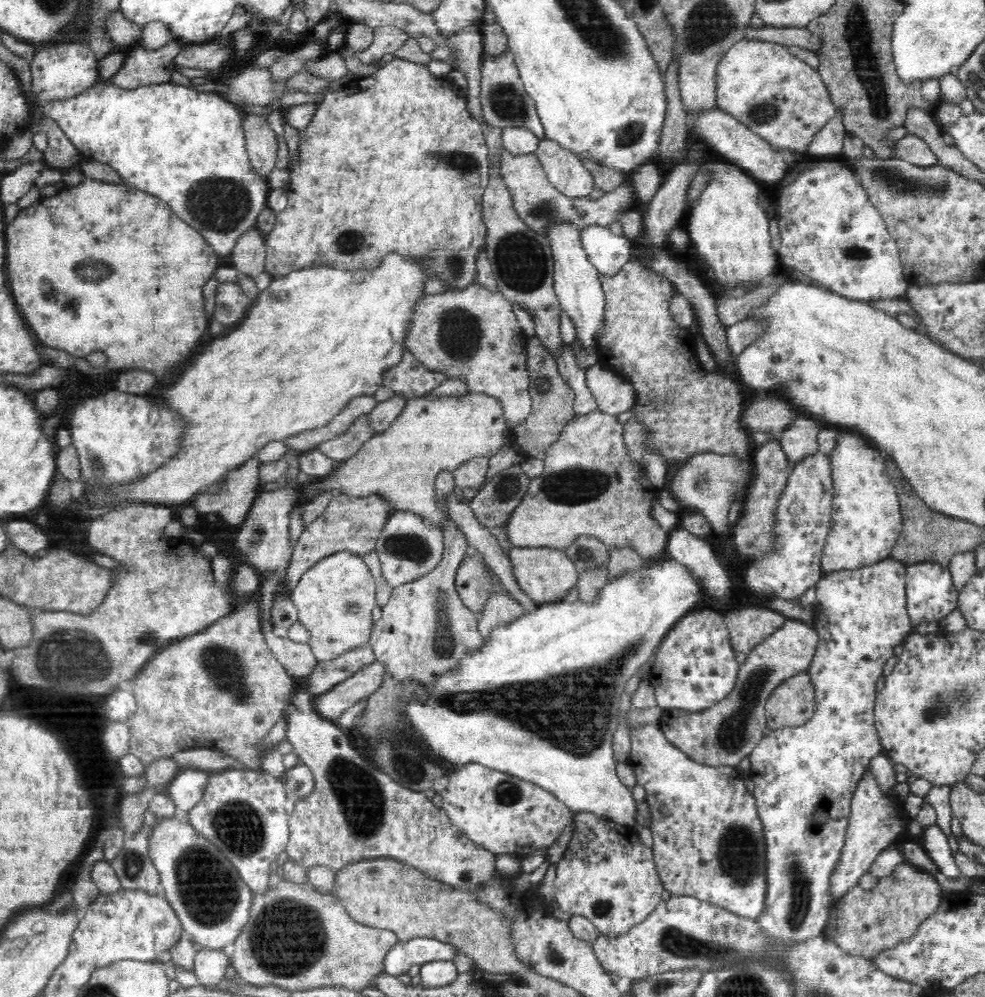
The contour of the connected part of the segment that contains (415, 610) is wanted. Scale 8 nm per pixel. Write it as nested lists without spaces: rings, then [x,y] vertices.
[[[442,471],[436,475],[434,490],[437,502],[447,514],[447,522],[442,530],[445,546],[442,561],[430,574],[393,589],[388,602],[381,607],[382,616],[375,623],[369,640],[376,662],[384,663],[386,672],[392,678],[400,682],[410,679],[426,690],[440,675],[458,670],[464,652],[483,647],[485,642],[478,629],[478,614],[462,602],[455,585],[456,574],[467,558],[470,546],[458,524],[452,522],[448,515],[446,500],[450,494],[454,494],[454,486],[452,471]]]

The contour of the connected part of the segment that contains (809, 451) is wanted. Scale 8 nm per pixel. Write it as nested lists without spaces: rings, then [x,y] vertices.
[[[798,415],[794,422],[781,432],[779,443],[788,457],[790,467],[803,461],[804,457],[815,455],[819,450],[817,436],[820,429],[820,423],[816,420]]]

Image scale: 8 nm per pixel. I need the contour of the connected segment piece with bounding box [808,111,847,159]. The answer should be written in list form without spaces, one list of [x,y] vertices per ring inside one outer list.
[[[838,111],[834,118],[831,118],[828,124],[821,128],[815,138],[812,139],[808,153],[815,159],[825,155],[840,158],[846,134],[847,131],[843,125],[843,114]]]

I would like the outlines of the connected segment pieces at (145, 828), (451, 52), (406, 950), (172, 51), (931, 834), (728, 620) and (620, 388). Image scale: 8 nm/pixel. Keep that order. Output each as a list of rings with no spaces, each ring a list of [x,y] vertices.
[[[144,812],[144,822],[137,833],[126,836],[124,848],[109,863],[126,890],[139,890],[150,895],[160,893],[161,880],[148,856],[148,836],[156,824],[156,815]]]
[[[482,24],[462,28],[457,34],[450,35],[444,46],[436,47],[430,52],[431,59],[443,60],[453,69],[462,71],[466,76],[468,88],[465,97],[467,98],[468,112],[471,112],[480,124],[486,123],[480,98],[484,54],[481,28]]]
[[[416,937],[408,942],[395,944],[384,957],[383,970],[392,977],[408,973],[412,964],[430,963],[432,961],[452,960],[459,950],[448,944],[430,937]]]
[[[168,42],[156,50],[147,50],[140,44],[135,45],[126,56],[119,72],[108,82],[113,87],[126,90],[144,87],[150,84],[168,83],[170,68],[174,72],[173,60],[180,50],[180,44]]]
[[[930,825],[924,828],[919,844],[924,848],[937,868],[948,878],[958,878],[961,876],[960,869],[956,865],[948,836],[942,832],[938,825]]]
[[[749,606],[732,609],[723,615],[729,643],[746,656],[756,644],[772,636],[787,622],[787,617],[769,608]]]
[[[596,364],[585,374],[588,388],[597,402],[597,410],[618,416],[630,410],[635,399],[632,383]]]

